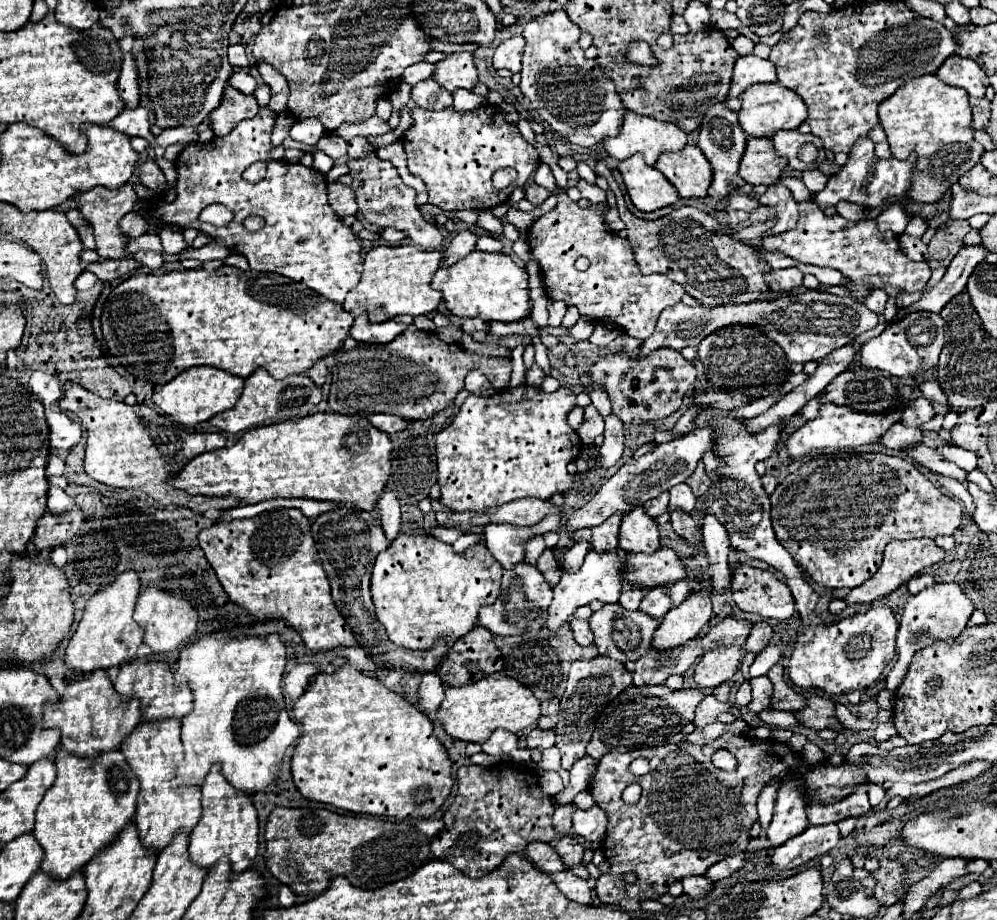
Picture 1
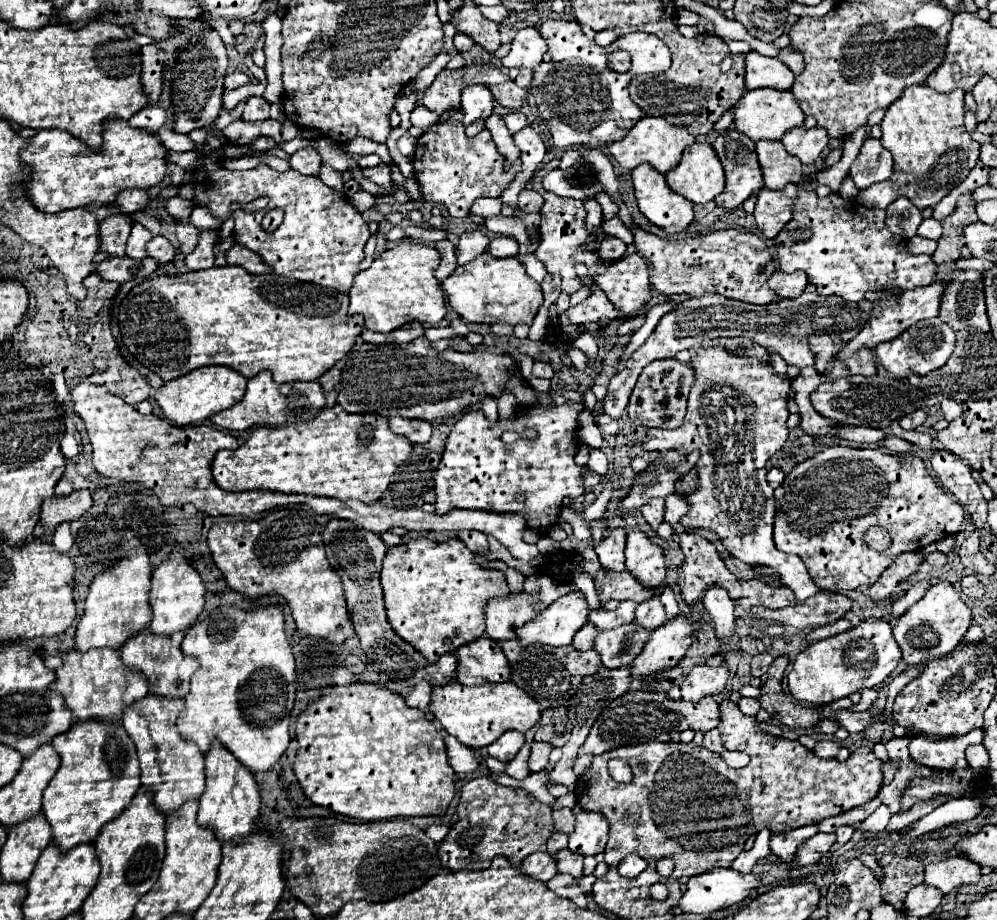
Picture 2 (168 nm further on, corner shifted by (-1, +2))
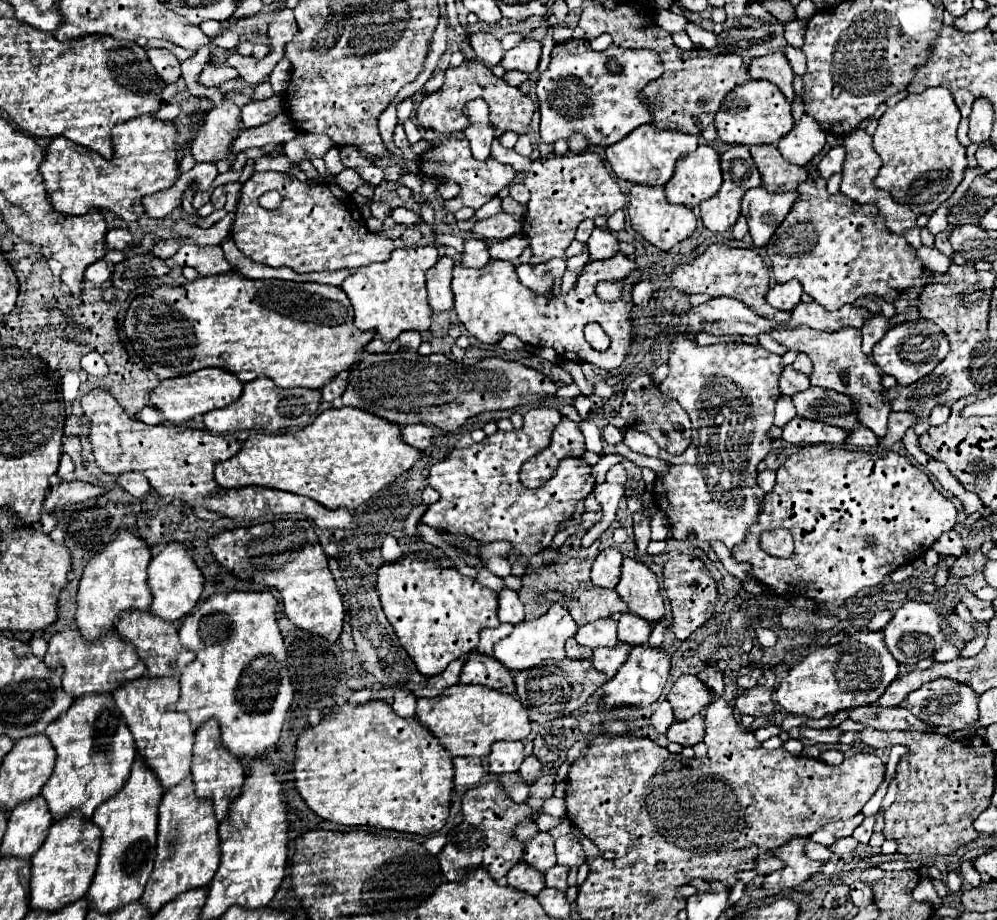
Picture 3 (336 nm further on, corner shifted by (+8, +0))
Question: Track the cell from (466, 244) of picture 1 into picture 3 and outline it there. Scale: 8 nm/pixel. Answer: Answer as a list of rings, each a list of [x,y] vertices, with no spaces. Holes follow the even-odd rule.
[[[469,238],[463,244],[461,252],[461,264],[467,268],[483,268],[489,262],[489,252],[487,252],[487,242]]]

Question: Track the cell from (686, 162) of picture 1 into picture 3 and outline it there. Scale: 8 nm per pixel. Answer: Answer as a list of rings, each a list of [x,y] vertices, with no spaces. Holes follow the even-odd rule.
[[[697,146],[695,152],[679,158],[675,174],[665,184],[665,196],[671,204],[693,208],[717,194],[721,188],[719,154],[711,146]]]

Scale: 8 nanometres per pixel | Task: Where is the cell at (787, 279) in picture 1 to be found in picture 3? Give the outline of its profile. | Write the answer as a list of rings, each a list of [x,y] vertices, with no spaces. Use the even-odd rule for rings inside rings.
[[[789,280],[785,284],[775,284],[769,292],[767,292],[767,302],[777,308],[777,310],[793,310],[795,304],[801,300],[803,288],[799,286],[799,280]]]

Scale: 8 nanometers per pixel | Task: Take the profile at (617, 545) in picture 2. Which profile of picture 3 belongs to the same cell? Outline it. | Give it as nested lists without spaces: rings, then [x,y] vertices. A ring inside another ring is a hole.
[[[605,548],[599,552],[593,570],[591,570],[591,582],[595,586],[615,588],[621,576],[621,552],[617,548]]]

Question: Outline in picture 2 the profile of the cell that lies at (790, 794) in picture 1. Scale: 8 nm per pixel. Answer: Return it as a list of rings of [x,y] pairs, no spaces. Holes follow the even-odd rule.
[[[804,826],[792,832],[784,832],[784,836],[772,836],[770,840],[770,848],[772,854],[778,856],[780,862],[784,864],[792,864],[798,852],[798,846],[802,846],[808,838],[812,838],[818,832],[818,826]]]

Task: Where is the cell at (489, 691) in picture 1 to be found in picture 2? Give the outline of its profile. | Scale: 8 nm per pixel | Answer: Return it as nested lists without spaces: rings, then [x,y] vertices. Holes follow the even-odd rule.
[[[450,682],[442,688],[432,690],[432,702],[428,710],[450,736],[468,748],[484,748],[506,730],[518,730],[526,734],[540,720],[538,702],[526,696],[526,692],[520,692],[520,688],[516,688],[512,682],[480,686]]]

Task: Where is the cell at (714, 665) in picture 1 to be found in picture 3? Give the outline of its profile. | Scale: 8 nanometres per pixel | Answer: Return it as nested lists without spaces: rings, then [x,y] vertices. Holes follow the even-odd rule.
[[[687,674],[673,684],[671,692],[667,694],[667,700],[675,710],[675,720],[687,720],[699,714],[701,708],[711,702],[711,690],[707,690],[707,686],[703,686],[697,676]]]

